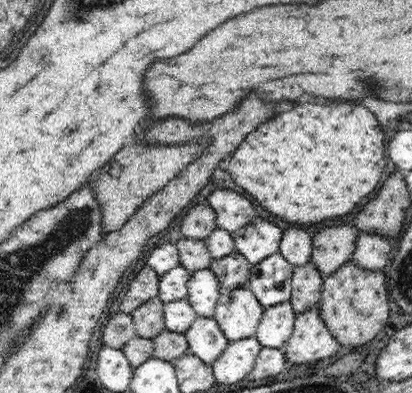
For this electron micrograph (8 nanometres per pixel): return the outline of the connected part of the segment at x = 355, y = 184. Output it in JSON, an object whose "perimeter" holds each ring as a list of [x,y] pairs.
{"perimeter":[[[348,102],[302,104],[250,132],[230,158],[230,174],[246,194],[273,216],[280,216],[286,222],[316,224],[350,214],[362,198],[378,188],[386,168],[385,137],[376,116],[364,106],[352,106]]]}

